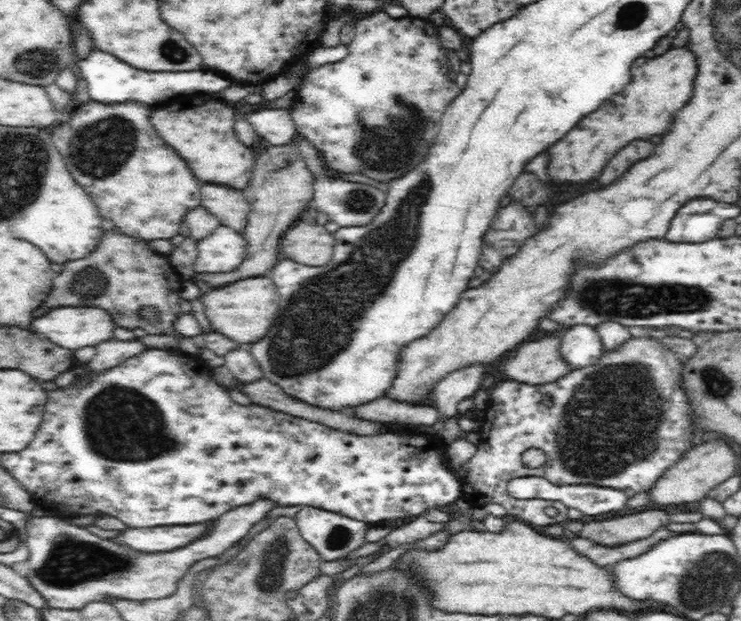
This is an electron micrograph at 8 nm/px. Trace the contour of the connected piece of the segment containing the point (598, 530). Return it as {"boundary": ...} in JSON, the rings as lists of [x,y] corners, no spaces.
{"boundary":[[[648,509],[628,516],[616,516],[602,522],[584,524],[580,538],[588,538],[602,546],[622,546],[634,540],[648,538],[658,528],[670,523],[669,514],[660,509]]]}

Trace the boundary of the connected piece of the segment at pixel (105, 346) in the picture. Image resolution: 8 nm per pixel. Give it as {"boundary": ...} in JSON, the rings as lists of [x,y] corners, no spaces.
{"boundary":[[[138,338],[134,340],[105,340],[96,346],[96,356],[88,364],[90,372],[100,374],[107,372],[110,368],[115,368],[130,358],[139,356],[147,350]]]}

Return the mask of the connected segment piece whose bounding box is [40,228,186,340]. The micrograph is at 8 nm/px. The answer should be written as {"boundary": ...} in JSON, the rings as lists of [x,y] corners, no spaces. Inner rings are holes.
{"boundary":[[[113,228],[110,232],[105,231],[103,238],[96,252],[64,264],[62,274],[56,280],[52,280],[52,292],[48,292],[48,298],[44,300],[44,304],[40,304],[40,308],[64,308],[68,304],[76,304],[76,308],[102,308],[120,328],[132,330],[143,328],[147,334],[164,334],[164,336],[172,336],[172,340],[184,340],[184,336],[176,332],[176,320],[180,320],[180,304],[183,302],[180,292],[186,280],[175,267],[172,267],[169,255],[158,254],[152,250],[149,240],[128,236],[118,228]],[[150,305],[160,311],[160,320],[156,324],[149,324],[138,311],[141,307]]]}

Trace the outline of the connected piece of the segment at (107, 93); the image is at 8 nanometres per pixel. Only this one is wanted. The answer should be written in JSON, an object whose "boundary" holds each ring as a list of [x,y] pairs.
{"boundary":[[[92,50],[84,60],[76,64],[80,68],[81,76],[87,82],[88,94],[91,100],[102,104],[114,104],[132,100],[150,106],[161,105],[166,100],[178,94],[207,95],[226,90],[233,83],[231,78],[223,74],[216,74],[211,70],[203,69],[190,72],[146,72],[138,71],[129,64],[118,60],[101,50]]]}

